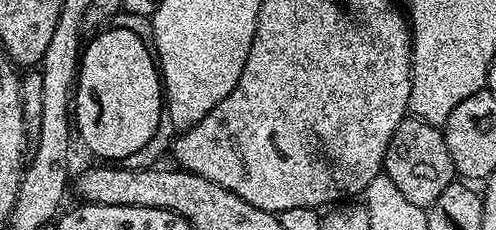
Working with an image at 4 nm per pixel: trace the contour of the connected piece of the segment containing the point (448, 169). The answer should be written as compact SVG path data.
M411 115L405 117L398 127L394 127L394 135L390 135L390 143L386 147L383 173L402 191L405 199L410 199L414 207L427 209L457 180L454 159L450 159L450 147L446 147L443 132L437 126L426 123L421 117Z

